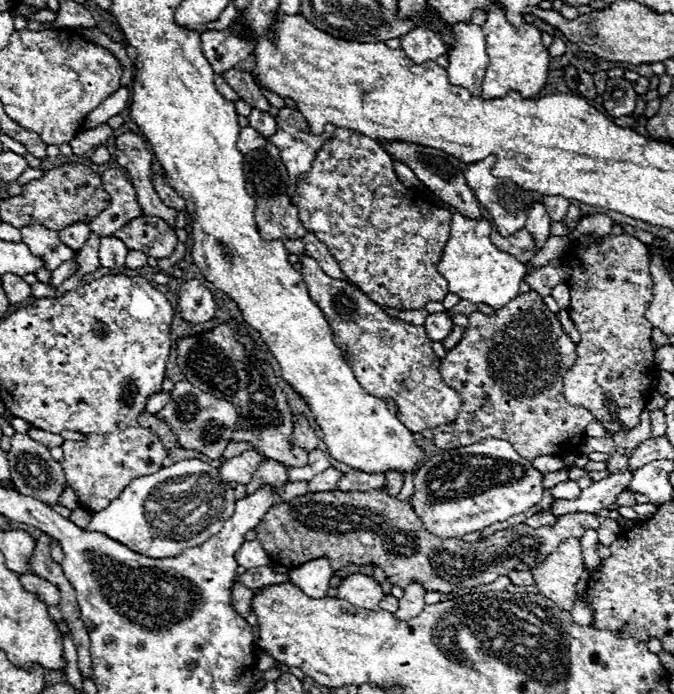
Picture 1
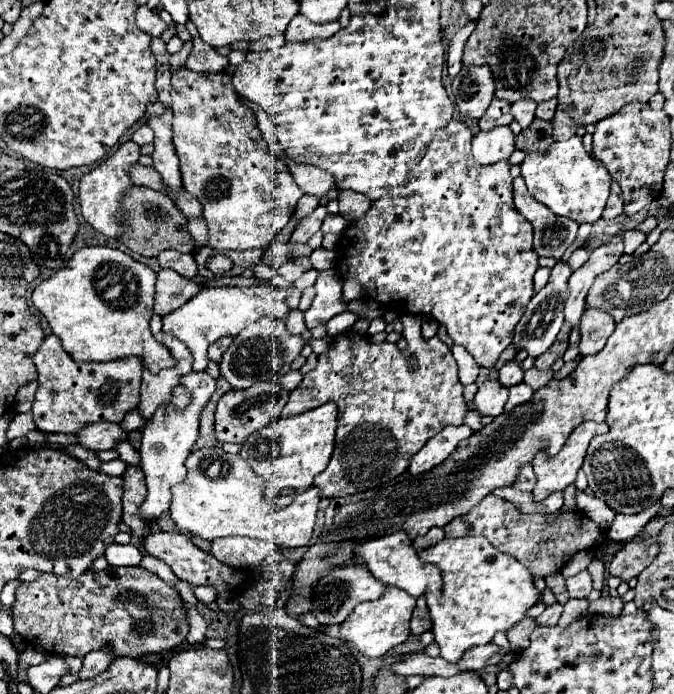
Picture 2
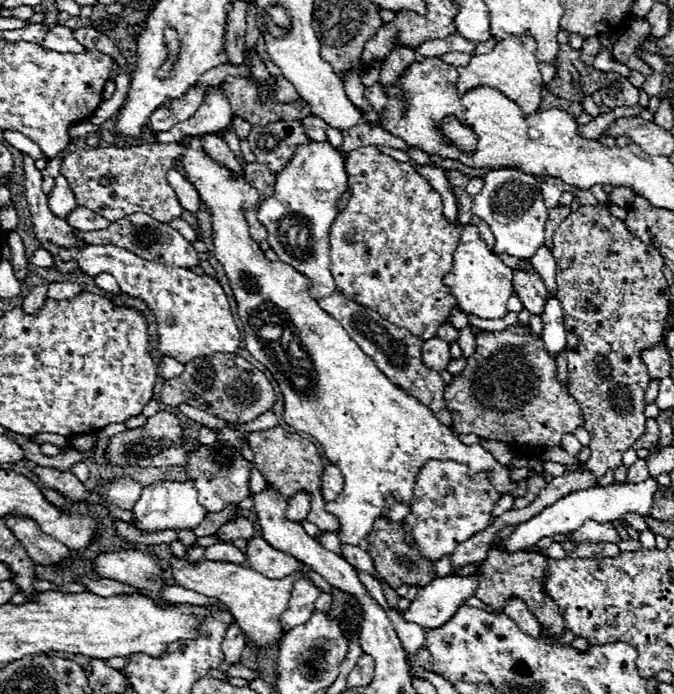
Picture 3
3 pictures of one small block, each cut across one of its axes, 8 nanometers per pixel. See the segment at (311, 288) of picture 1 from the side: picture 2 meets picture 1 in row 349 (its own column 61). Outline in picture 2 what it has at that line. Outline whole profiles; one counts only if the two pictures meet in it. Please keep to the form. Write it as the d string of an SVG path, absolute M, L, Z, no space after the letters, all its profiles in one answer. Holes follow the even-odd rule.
M48 336L34 356L38 368L38 390L32 406L34 422L40 432L74 434L92 422L122 422L124 414L140 402L142 364L138 356L110 362L76 362L64 352L58 336Z

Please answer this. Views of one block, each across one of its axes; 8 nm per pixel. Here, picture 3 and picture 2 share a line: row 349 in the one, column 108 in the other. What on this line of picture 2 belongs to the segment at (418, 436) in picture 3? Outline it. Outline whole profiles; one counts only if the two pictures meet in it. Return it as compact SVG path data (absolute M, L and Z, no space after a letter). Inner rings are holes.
M84 246L68 264L32 292L32 302L60 336L64 350L80 362L104 362L140 356L150 372L174 364L172 354L148 330L154 306L156 272L132 260L118 248Z

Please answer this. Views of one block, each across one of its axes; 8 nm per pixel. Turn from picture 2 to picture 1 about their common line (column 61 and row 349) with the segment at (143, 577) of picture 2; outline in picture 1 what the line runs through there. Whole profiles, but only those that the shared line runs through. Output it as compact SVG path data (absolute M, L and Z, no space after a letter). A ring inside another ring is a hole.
M610 234L590 246L574 244L572 250L574 252L566 252L566 260L574 268L572 276L568 278L568 288L572 296L568 314L580 332L580 342L576 346L576 362L564 376L564 396L570 404L588 408L594 418L602 422L608 434L636 428L640 424L640 414L644 412L644 406L650 398L652 382L658 374L654 362L656 350L652 346L652 324L644 318L652 294L648 246L628 234Z

